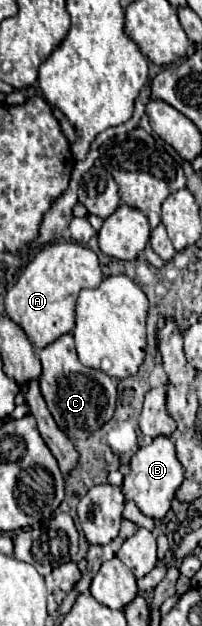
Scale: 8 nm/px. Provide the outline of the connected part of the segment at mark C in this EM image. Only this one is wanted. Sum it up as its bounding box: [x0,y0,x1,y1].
[38,334,116,440]

